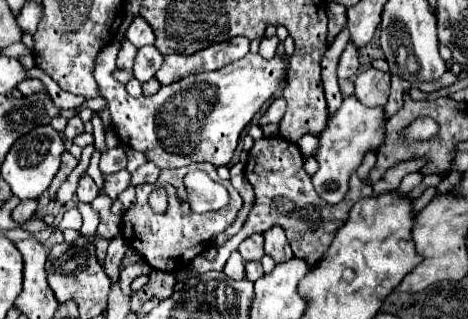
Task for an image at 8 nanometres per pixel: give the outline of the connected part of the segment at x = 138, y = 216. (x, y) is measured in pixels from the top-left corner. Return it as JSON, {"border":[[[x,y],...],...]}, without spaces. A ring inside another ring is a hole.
{"border":[[[195,163],[191,167],[183,167],[183,169],[161,169],[159,177],[157,177],[157,183],[155,185],[137,185],[137,205],[129,211],[123,213],[123,229],[121,229],[121,235],[125,239],[125,243],[135,249],[139,255],[143,255],[143,261],[149,264],[152,268],[165,271],[167,270],[168,263],[171,263],[171,267],[175,267],[175,271],[180,271],[183,267],[183,262],[188,264],[198,254],[199,251],[205,251],[209,241],[223,233],[227,227],[233,225],[237,213],[241,211],[243,207],[243,199],[241,195],[233,189],[233,185],[225,183],[227,191],[229,191],[229,203],[225,209],[219,209],[219,211],[213,211],[213,213],[203,213],[203,215],[197,215],[189,209],[189,203],[185,199],[185,185],[183,185],[183,175],[191,169],[203,169],[205,173],[209,173],[213,179],[217,179],[219,183],[225,183],[219,179],[217,175],[217,169],[211,165],[211,163]],[[157,187],[165,187],[167,189],[167,195],[169,195],[169,207],[167,207],[167,213],[155,213],[151,209],[151,205],[147,203],[147,197],[153,189]]]}

